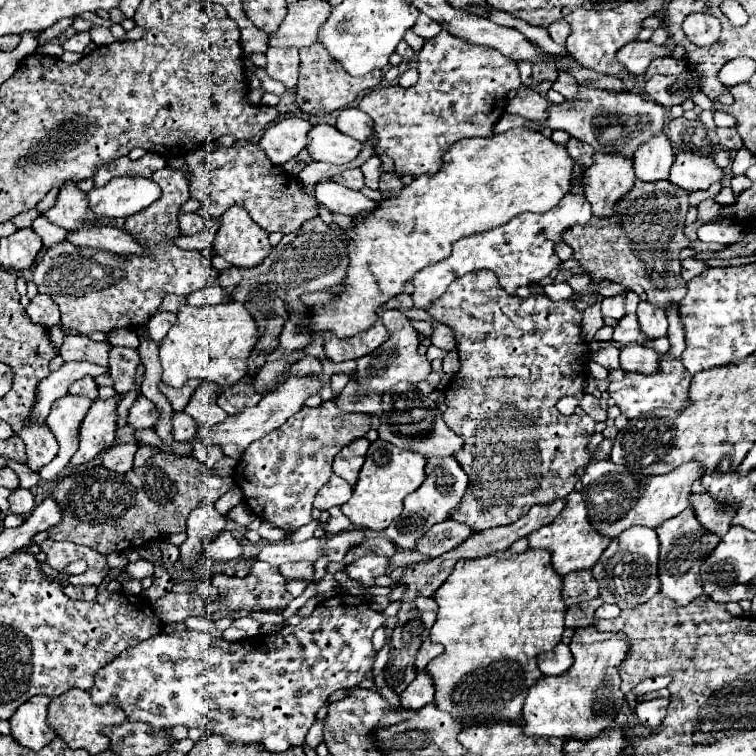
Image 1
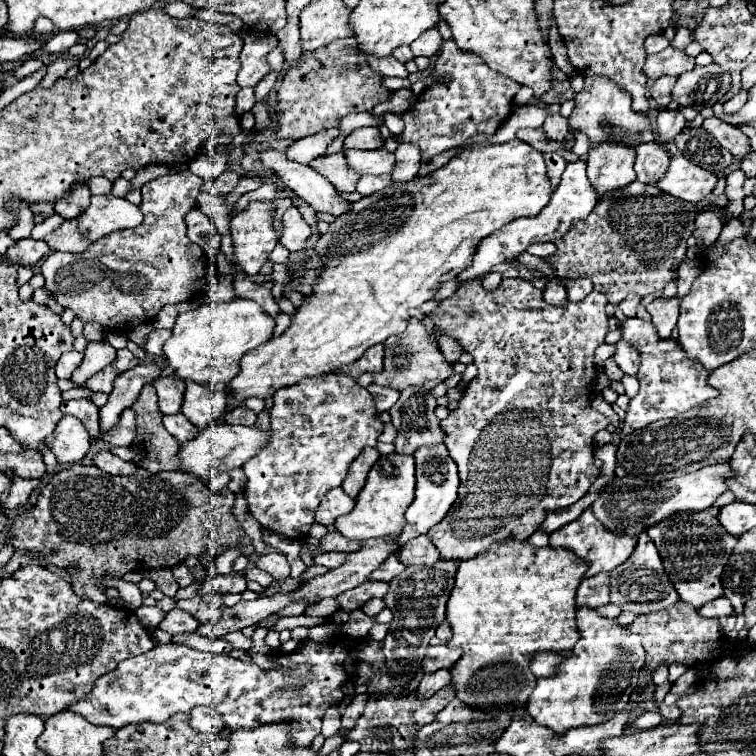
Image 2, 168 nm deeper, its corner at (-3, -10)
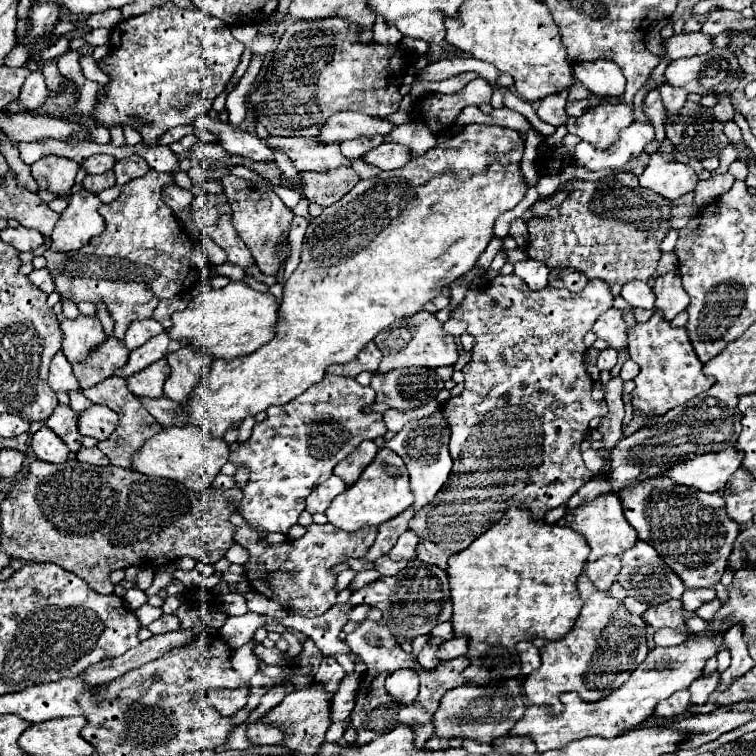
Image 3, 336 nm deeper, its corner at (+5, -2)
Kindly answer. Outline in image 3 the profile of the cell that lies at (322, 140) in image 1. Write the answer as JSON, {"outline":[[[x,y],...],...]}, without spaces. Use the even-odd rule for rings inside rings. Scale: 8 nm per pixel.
{"outline":[[[382,142],[374,150],[366,152],[362,156],[362,160],[380,170],[396,170],[410,160],[410,150],[406,146],[400,146],[394,142]]]}

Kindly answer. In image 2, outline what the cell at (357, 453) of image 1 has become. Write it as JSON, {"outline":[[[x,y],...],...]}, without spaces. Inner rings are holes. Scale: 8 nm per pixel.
{"outline":[[[370,446],[360,452],[360,456],[352,462],[346,480],[342,482],[342,488],[344,488],[346,494],[350,494],[352,498],[358,496],[358,492],[360,492],[360,490],[364,488],[364,484],[366,484],[368,472],[370,472],[372,464],[378,460],[378,456],[380,456],[380,452],[378,452],[376,448],[370,448]]]}

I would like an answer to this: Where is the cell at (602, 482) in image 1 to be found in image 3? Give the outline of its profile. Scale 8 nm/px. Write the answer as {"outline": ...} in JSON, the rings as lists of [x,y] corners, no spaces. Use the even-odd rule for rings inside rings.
{"outline":[[[734,446],[718,452],[708,452],[692,460],[674,464],[662,478],[670,478],[676,484],[696,488],[702,492],[718,492],[726,486],[728,478],[740,468],[742,454]]]}

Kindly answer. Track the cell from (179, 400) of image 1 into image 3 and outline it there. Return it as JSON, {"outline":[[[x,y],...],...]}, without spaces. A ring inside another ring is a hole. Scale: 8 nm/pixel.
{"outline":[[[160,360],[148,366],[148,370],[142,370],[140,374],[128,378],[128,388],[140,398],[160,398],[164,396],[162,386],[168,376],[170,376],[170,366],[166,364],[166,360]]]}

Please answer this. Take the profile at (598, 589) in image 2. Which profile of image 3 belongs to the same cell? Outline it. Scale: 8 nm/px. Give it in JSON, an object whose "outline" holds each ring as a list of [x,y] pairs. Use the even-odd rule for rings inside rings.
{"outline":[[[602,556],[594,562],[586,562],[586,566],[584,566],[584,572],[592,580],[592,584],[602,592],[606,592],[612,586],[618,570],[620,570],[618,556]]]}

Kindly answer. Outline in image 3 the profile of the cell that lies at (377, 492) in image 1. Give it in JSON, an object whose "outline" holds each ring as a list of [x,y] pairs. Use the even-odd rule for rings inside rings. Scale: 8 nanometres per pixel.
{"outline":[[[380,448],[376,458],[366,466],[356,484],[344,490],[326,510],[328,522],[340,530],[356,532],[364,526],[378,526],[398,514],[402,514],[412,504],[412,492],[408,490],[408,472],[400,456],[388,448]]]}

